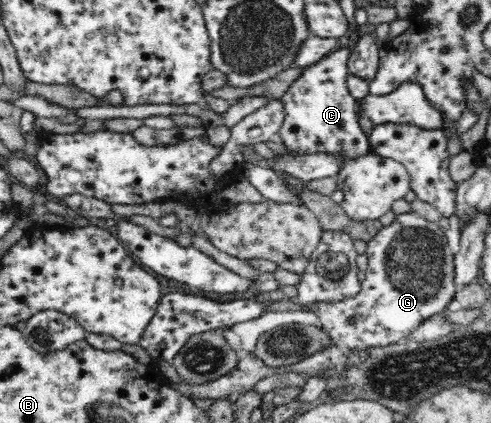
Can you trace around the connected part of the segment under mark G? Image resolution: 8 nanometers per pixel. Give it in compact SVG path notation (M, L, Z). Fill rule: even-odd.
M415 212L399 214L392 224L383 226L366 242L368 264L366 277L361 281L362 290L354 298L337 302L313 302L309 306L303 306L303 310L311 311L319 318L321 329L329 333L335 347L345 344L354 351L403 341L425 319L442 314L458 290L454 283L454 254L447 242L445 233L437 224L424 220Z

